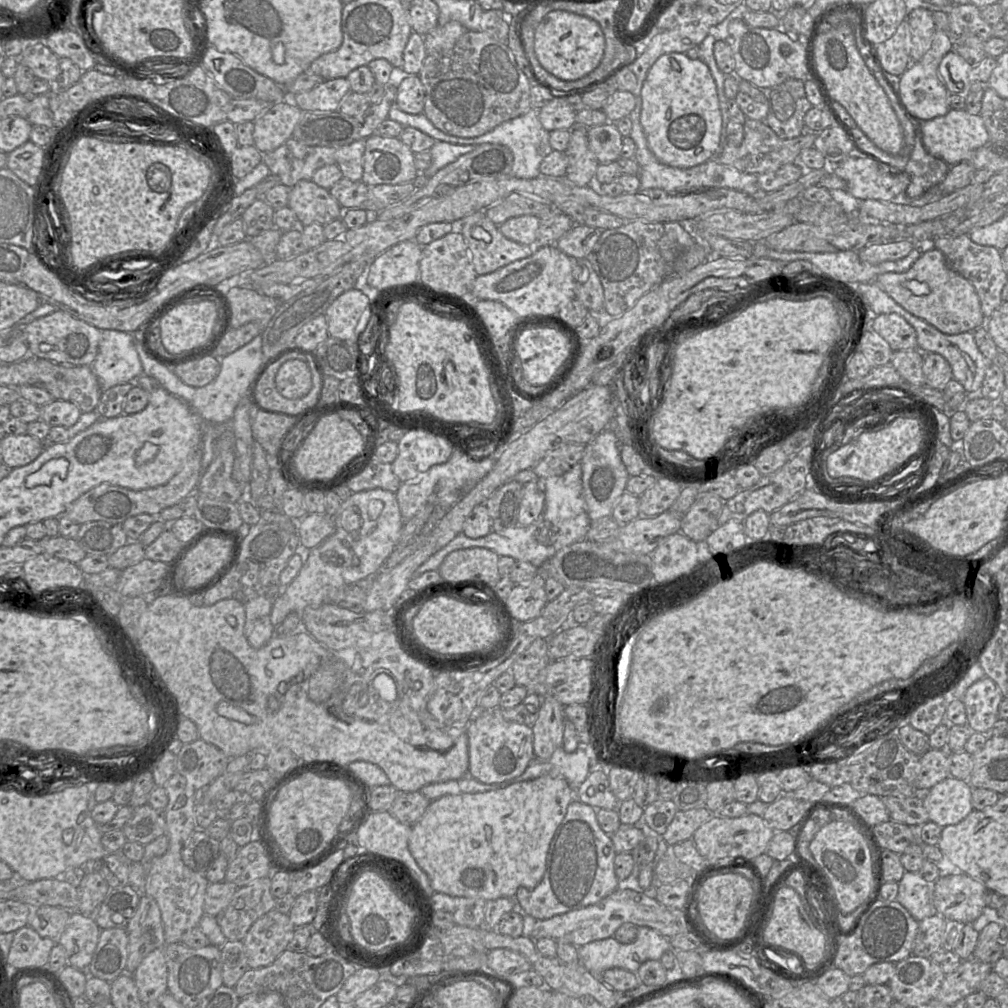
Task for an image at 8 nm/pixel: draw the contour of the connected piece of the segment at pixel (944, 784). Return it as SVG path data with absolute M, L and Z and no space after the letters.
M949 776L923 793L923 803L929 821L943 828L959 823L973 811L971 797L968 781Z

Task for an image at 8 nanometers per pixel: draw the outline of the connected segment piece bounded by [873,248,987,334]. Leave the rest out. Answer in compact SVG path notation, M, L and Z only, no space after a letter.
M936 248L925 252L906 272L883 273L873 282L905 310L943 333L974 331L986 323L974 287L948 265L944 254Z

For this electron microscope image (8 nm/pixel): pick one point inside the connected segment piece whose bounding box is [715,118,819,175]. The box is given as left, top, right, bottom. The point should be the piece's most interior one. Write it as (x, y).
(762, 151)

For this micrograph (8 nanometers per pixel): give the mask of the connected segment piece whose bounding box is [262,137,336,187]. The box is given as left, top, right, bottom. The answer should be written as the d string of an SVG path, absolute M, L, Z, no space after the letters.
M293 137L270 152L262 153L262 161L267 165L270 173L279 178L280 183L292 187L300 180L310 180L316 170L335 162L335 148L305 145Z

